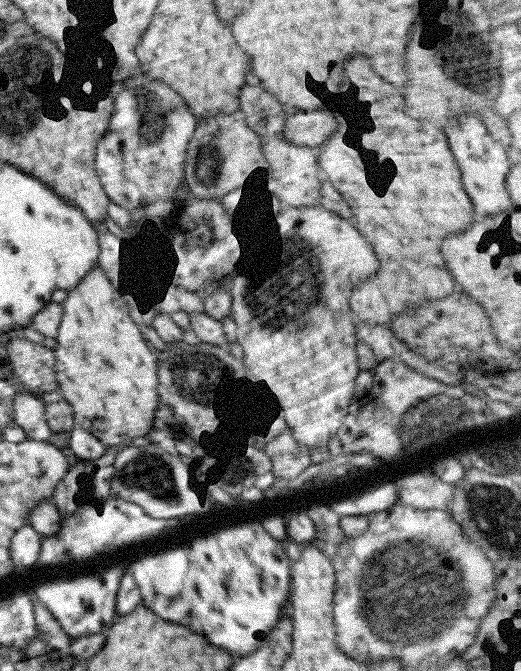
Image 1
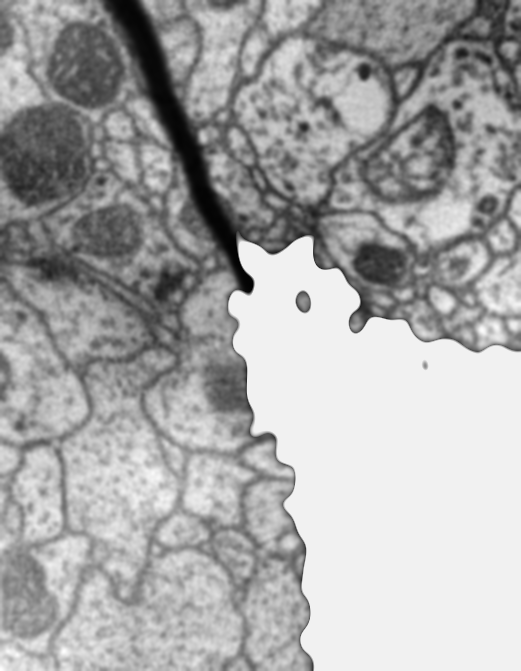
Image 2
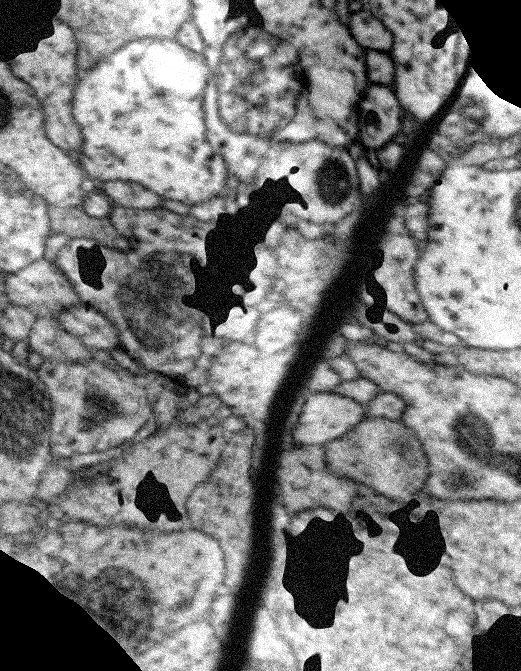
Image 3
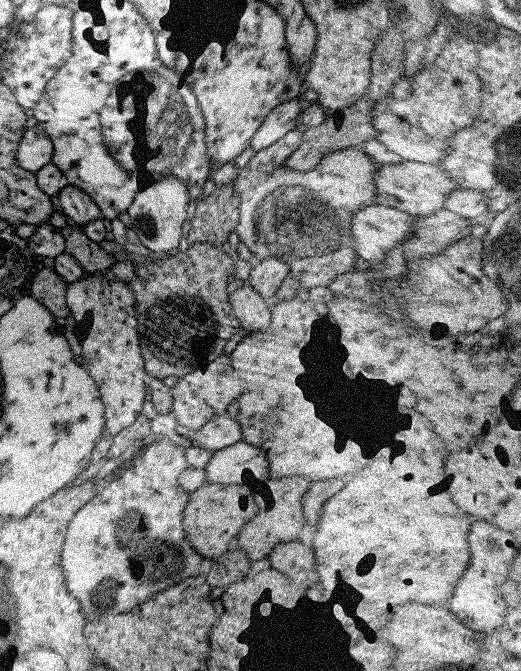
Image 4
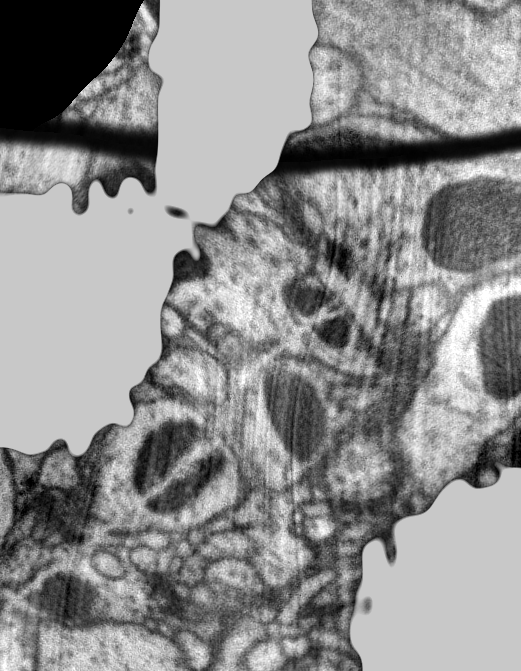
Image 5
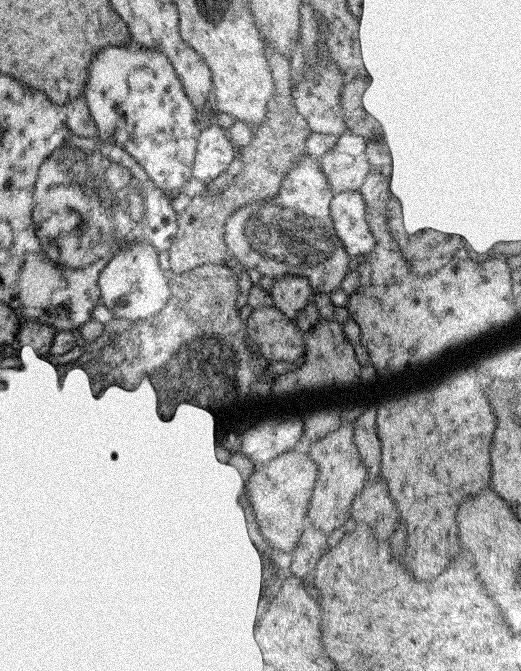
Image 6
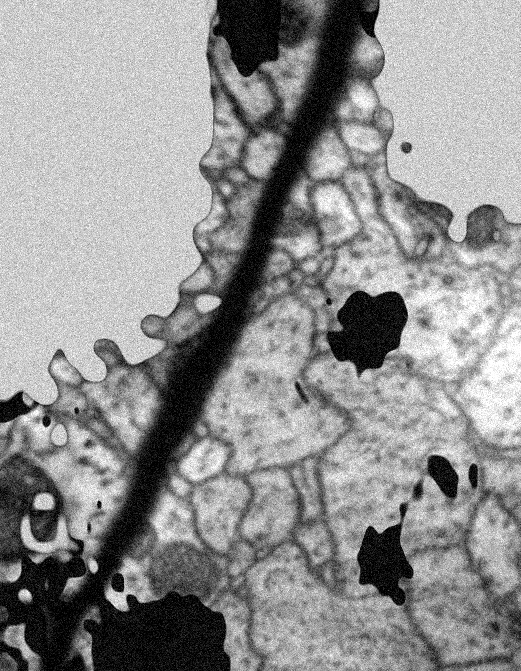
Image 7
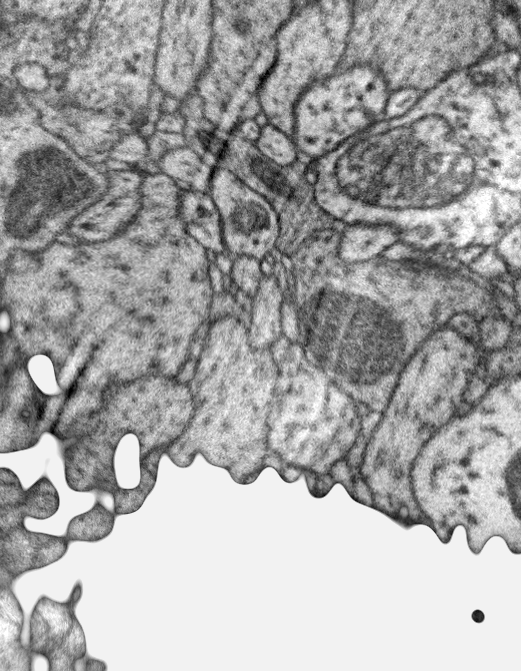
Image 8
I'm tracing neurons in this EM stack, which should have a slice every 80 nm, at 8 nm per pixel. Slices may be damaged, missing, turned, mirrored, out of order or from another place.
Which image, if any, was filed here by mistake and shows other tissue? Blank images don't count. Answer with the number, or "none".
5

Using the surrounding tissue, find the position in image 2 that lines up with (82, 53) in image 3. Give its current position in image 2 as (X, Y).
(320, 26)

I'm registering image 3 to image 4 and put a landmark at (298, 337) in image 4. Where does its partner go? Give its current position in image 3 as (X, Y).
(254, 387)

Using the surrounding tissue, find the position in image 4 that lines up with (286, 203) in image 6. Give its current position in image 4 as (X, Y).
(303, 191)

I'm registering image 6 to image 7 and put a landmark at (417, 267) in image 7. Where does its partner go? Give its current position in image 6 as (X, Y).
(428, 271)

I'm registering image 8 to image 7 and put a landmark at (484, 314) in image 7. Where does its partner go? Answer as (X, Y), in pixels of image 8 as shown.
(17, 310)

